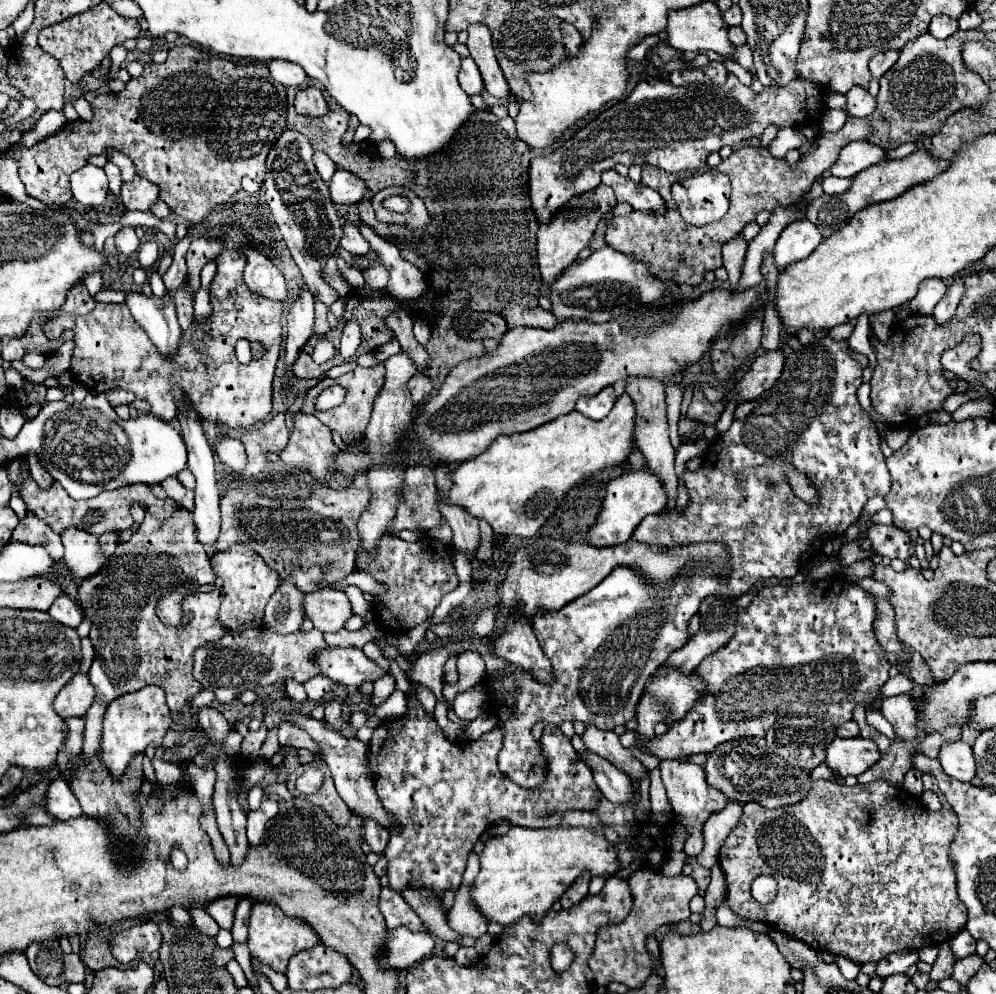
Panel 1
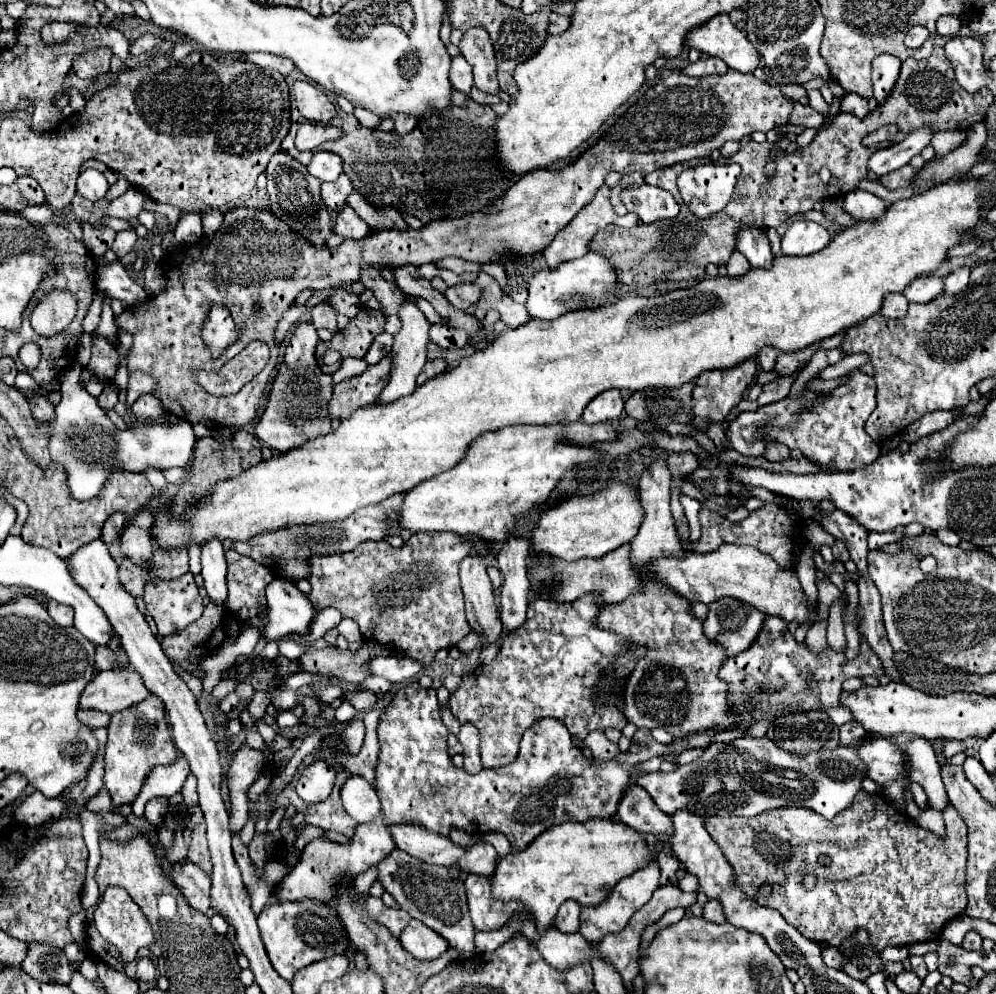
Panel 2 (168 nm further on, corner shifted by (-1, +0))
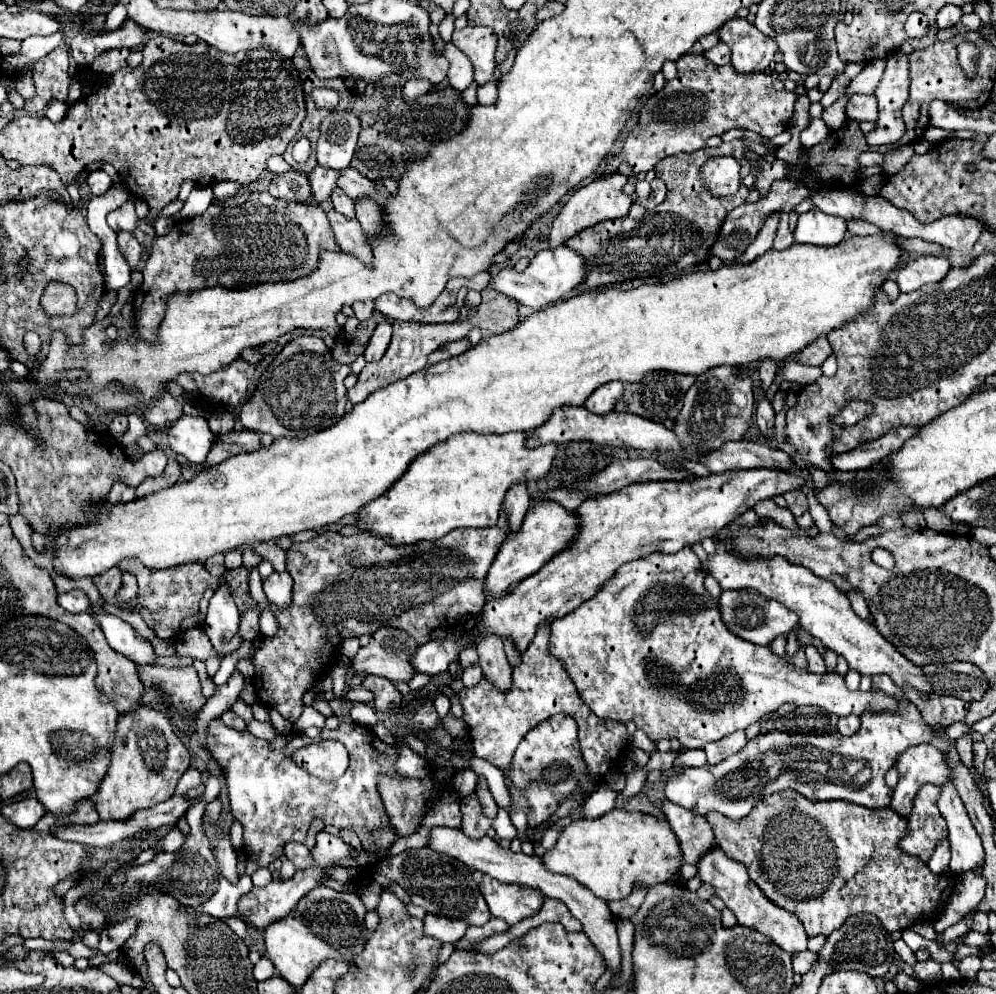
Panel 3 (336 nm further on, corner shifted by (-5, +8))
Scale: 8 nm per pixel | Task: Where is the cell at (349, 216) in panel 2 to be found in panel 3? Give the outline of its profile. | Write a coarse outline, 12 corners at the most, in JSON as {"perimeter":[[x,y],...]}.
{"perimeter":[[333,191],[335,211],[347,219],[355,217],[355,203],[341,191]]}

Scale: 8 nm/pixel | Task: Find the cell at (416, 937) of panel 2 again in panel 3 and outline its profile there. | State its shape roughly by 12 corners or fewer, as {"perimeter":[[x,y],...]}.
{"perimeter":[[427,913],[425,935],[445,943],[457,943],[467,923]]}

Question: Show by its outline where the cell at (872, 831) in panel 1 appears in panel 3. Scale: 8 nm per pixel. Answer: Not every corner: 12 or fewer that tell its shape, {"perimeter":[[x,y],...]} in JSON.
{"perimeter":[[761,799],[717,845],[809,937],[935,921],[957,883],[891,807]]}

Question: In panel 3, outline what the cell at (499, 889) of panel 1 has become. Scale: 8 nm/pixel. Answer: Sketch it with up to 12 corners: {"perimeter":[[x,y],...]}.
{"perimeter":[[613,809],[563,827],[543,853],[603,901],[681,867],[653,815]]}

